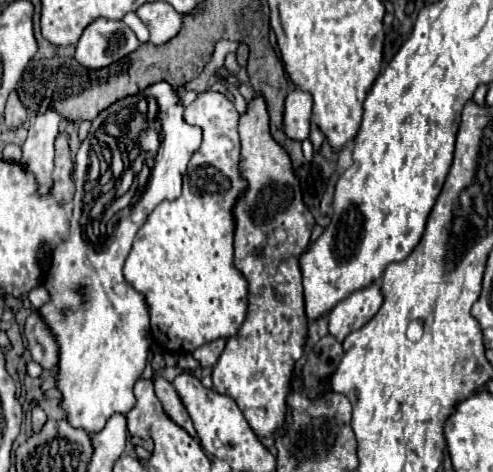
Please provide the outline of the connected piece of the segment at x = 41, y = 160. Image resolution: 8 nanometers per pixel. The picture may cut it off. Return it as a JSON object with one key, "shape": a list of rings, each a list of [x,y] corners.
{"shape":[[[57,112],[39,114],[29,126],[29,136],[23,144],[21,166],[31,172],[39,184],[39,194],[53,190],[53,168],[55,168],[55,138],[59,134],[61,116]]]}

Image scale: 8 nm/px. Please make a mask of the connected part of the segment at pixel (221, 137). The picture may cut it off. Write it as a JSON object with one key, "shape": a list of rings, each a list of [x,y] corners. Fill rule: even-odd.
{"shape":[[[207,90],[187,106],[185,120],[203,130],[203,142],[193,154],[183,192],[173,202],[161,202],[137,232],[123,274],[145,296],[153,340],[177,354],[191,354],[217,338],[233,336],[247,312],[247,282],[233,266],[233,202],[247,182],[237,170],[239,112],[225,94]]]}

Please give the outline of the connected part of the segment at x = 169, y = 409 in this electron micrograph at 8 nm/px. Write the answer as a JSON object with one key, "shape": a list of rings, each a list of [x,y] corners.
{"shape":[[[157,376],[157,378],[153,380],[153,384],[155,384],[155,394],[157,394],[157,398],[161,400],[161,404],[163,404],[165,412],[169,414],[169,418],[171,418],[173,422],[177,422],[181,428],[185,428],[193,438],[197,438],[195,428],[193,428],[193,422],[191,422],[191,418],[189,418],[189,414],[187,414],[183,402],[181,402],[179,394],[175,392],[173,384],[167,382],[163,376]]]}

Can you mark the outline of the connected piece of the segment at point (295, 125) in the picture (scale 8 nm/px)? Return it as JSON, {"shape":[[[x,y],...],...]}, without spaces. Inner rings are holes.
{"shape":[[[293,90],[285,100],[285,134],[303,142],[309,136],[313,98],[303,90]]]}

